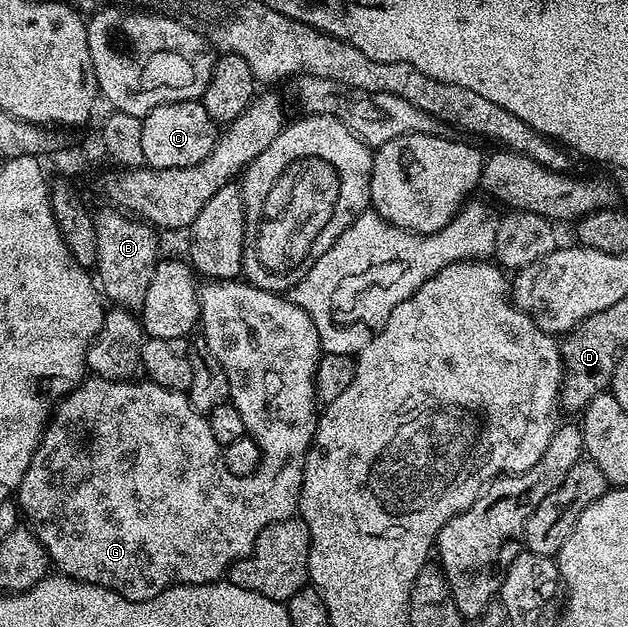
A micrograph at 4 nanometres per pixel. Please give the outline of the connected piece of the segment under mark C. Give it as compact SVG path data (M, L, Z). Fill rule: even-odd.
M201 99L177 100L156 106L141 117L141 145L145 163L150 168L193 167L214 146L216 125L214 119L204 110Z

